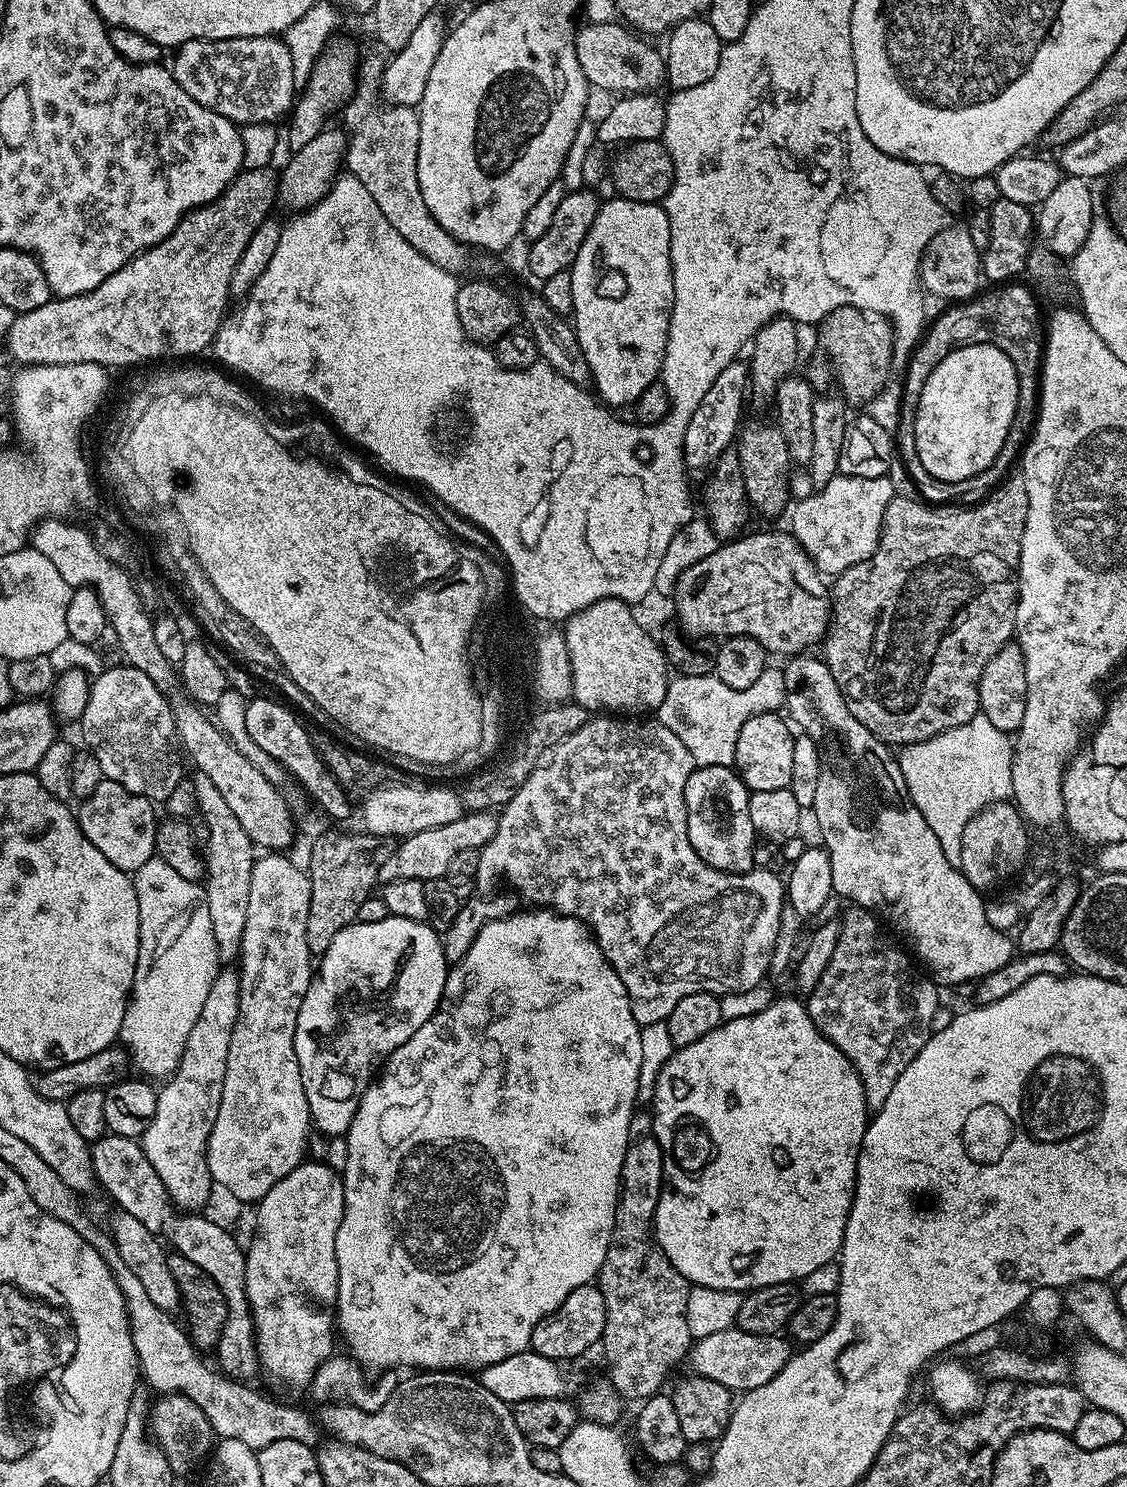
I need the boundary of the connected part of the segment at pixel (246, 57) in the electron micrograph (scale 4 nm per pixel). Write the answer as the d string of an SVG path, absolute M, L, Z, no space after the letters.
M280 36L229 40L191 40L175 49L172 76L203 108L222 114L237 126L268 126L291 113L298 95L290 50Z

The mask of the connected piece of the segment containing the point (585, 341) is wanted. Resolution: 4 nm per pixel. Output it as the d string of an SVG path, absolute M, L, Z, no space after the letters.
M623 198L615 199L608 201L605 199L601 203L598 214L594 218L594 226L590 226L590 234L586 234L586 242L582 242L582 250L578 250L578 258L570 269L574 282L574 306L572 307L571 319L574 321L576 337L588 363L588 375L591 383L593 385L596 383L595 395L612 410L617 410L616 408L622 407L623 404L632 406L642 394L642 390L657 383L660 367L666 354L670 314L674 306L674 282L672 281L672 263L670 262L670 222L666 218L663 207L659 203L647 204Z

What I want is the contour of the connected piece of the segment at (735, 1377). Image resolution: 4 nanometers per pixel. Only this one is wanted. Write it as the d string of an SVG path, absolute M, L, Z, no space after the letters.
M735 1326L722 1330L718 1334L701 1336L690 1349L691 1371L697 1376L705 1376L737 1393L750 1392L758 1386L766 1386L766 1382L773 1380L792 1359L793 1345L783 1338L784 1336L780 1334L774 1336L748 1334Z

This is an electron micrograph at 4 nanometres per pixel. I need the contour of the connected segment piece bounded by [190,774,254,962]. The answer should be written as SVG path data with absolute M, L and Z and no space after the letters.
M196 774L190 783L196 795L196 812L204 819L204 828L208 831L208 841L202 844L202 863L206 869L206 891L210 906L210 927L214 930L214 942L220 951L221 961L235 961L240 954L242 934L246 930L246 909L250 907L250 874L254 859L254 845L252 839L242 830L238 818L230 810L230 805L222 798L222 793L214 787L210 778Z

